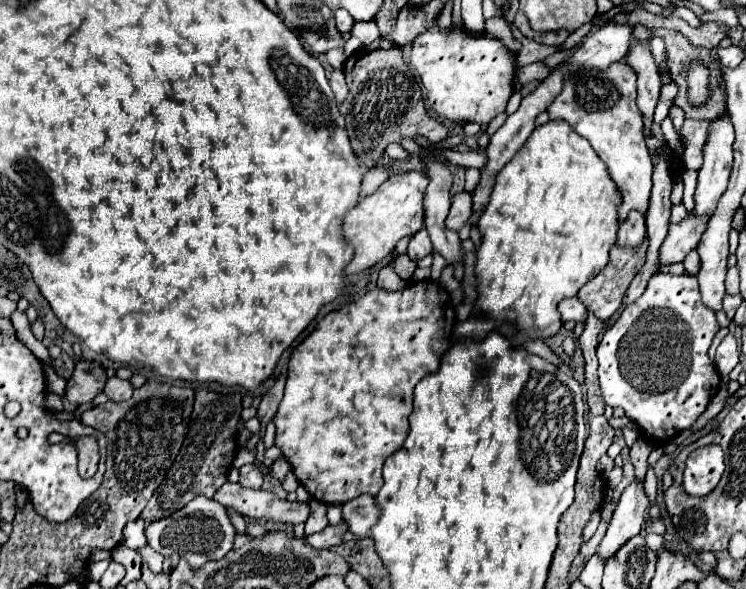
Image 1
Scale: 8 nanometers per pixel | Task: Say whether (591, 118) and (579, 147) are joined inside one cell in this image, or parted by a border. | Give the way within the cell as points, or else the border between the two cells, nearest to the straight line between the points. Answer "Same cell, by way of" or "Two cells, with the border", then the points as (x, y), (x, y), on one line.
Two cells, with the border (550, 120), (566, 121), (580, 137), (588, 140), (596, 155), (606, 164), (608, 175), (616, 184), (619, 196), (621, 197), (618, 209), (619, 217)

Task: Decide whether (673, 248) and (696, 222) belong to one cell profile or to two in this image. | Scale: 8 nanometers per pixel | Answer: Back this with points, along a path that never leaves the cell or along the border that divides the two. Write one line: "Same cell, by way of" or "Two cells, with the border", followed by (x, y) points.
Same cell, by way of (672, 242)

